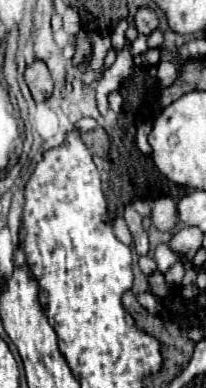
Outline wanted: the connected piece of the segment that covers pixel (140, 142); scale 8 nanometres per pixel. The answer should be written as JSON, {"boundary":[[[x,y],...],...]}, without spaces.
{"boundary":[[[153,121],[141,124],[137,129],[136,144],[144,155],[149,155],[151,153],[151,147],[148,142],[148,135],[152,130],[152,126]]]}

